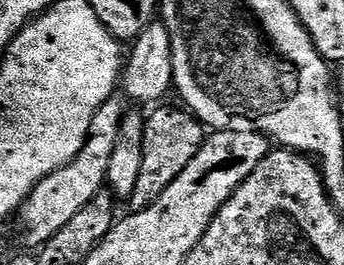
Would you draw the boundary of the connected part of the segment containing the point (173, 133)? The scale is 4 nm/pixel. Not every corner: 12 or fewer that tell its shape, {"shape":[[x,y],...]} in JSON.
{"shape":[[161,104],[145,119],[130,211],[145,210],[191,163],[207,130]]}

